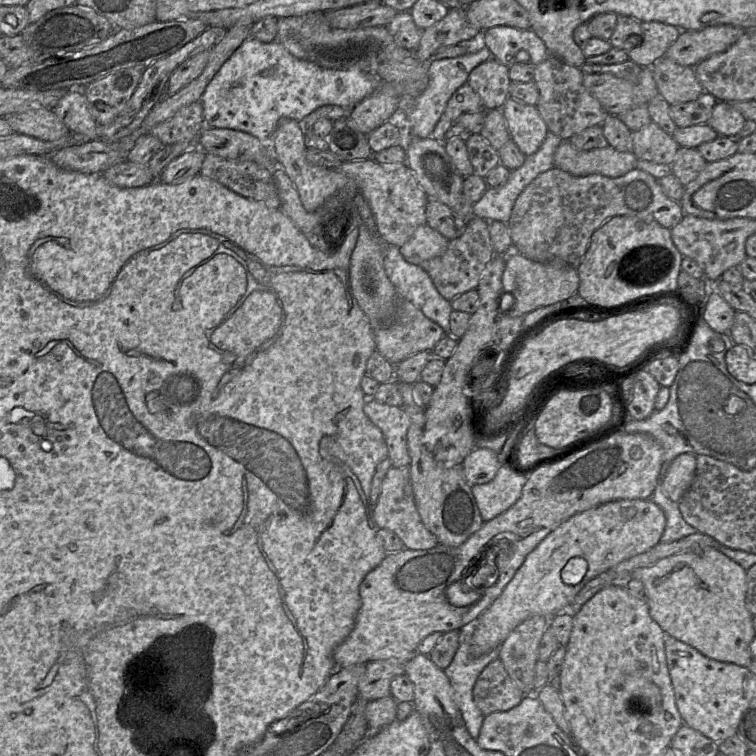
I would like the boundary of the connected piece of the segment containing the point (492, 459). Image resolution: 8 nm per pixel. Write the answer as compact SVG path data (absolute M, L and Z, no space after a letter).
M474 448L464 459L462 470L470 486L492 481L506 457L500 462L498 454L487 448Z

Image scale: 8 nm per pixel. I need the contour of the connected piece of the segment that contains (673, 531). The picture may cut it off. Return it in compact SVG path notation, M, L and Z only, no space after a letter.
M661 482L654 489L650 500L662 508L666 517L666 526L660 539L661 542L673 542L698 532L684 520L678 502L665 495Z

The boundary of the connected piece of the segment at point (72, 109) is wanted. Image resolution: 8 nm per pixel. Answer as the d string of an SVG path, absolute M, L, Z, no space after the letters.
M67 93L58 101L53 111L71 133L80 135L85 141L97 139L98 123L88 109L84 94Z

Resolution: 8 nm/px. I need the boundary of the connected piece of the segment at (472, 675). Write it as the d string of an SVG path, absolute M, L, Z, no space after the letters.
M470 628L460 631L459 647L451 664L443 671L450 681L454 701L466 728L470 736L476 740L485 716L474 702L473 687L483 669L498 658L498 650L474 657L470 651Z

